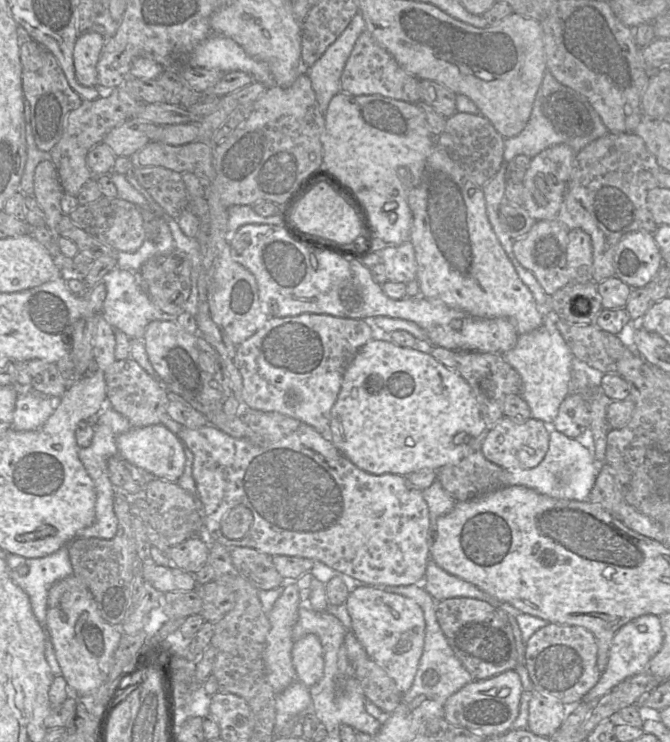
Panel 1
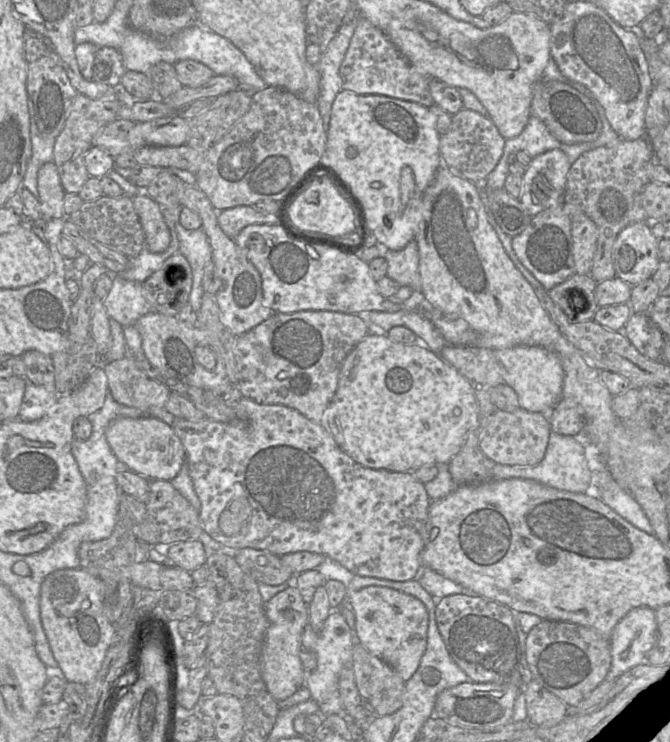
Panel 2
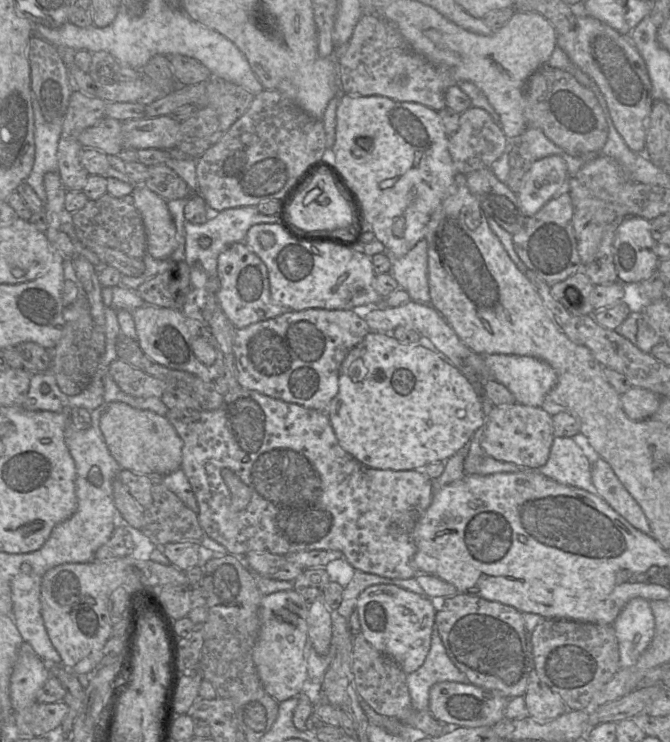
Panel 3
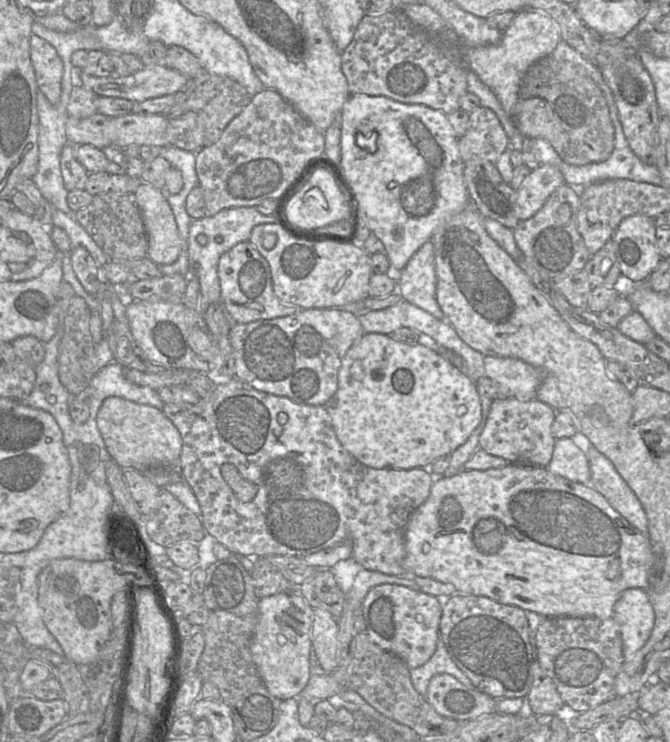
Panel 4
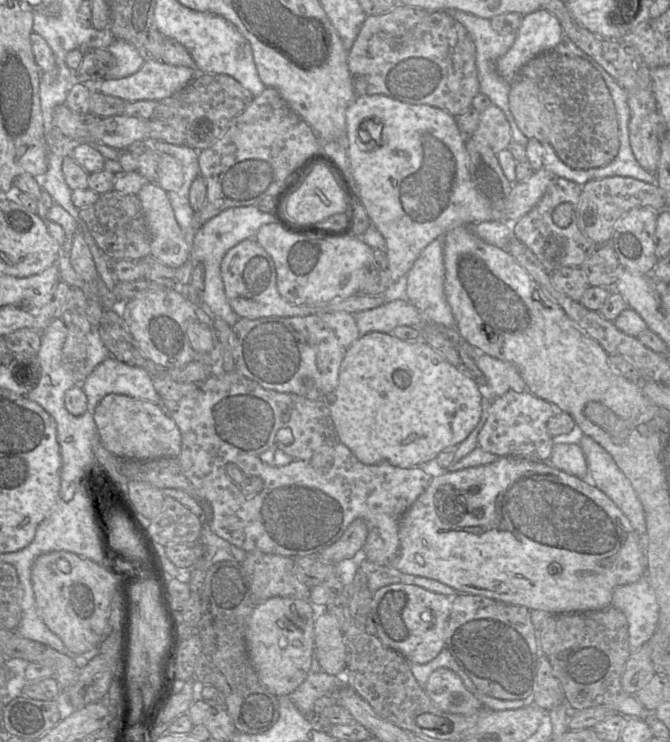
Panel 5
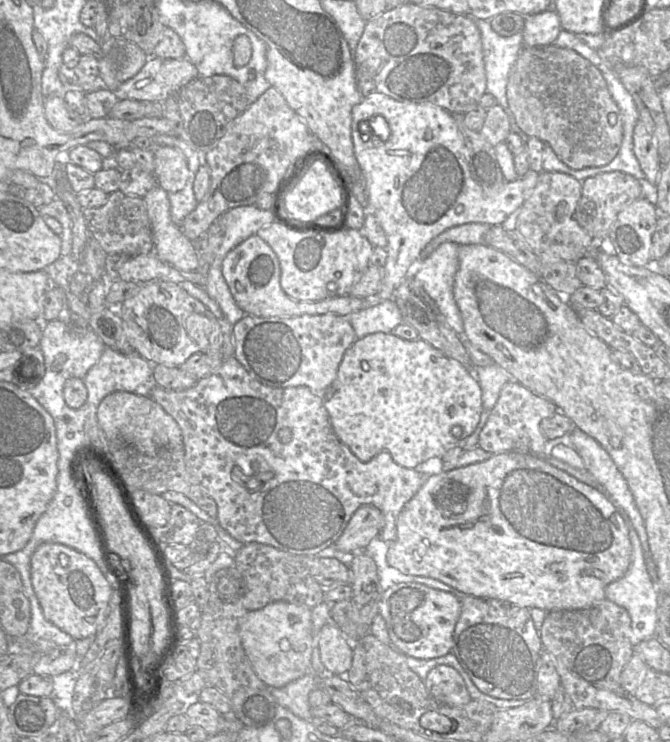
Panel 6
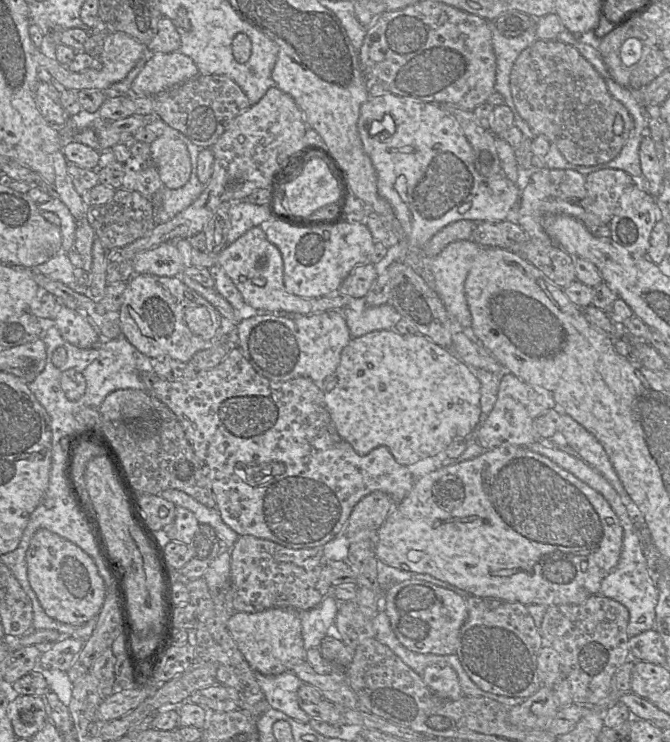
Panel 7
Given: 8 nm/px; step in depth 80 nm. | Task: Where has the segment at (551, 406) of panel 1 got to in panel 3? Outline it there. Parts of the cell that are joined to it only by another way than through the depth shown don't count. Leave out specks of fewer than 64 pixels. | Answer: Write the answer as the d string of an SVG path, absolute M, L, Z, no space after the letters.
M495 354L485 356L485 362L492 379L504 385L521 405L542 407L557 384L555 370L533 357Z

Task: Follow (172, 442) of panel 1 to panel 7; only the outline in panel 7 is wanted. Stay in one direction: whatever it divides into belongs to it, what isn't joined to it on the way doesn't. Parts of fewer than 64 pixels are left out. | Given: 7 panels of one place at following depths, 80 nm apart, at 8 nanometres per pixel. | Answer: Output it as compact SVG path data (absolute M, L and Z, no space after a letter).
M122 389L108 394L99 412L107 421L175 417L166 405L142 390Z

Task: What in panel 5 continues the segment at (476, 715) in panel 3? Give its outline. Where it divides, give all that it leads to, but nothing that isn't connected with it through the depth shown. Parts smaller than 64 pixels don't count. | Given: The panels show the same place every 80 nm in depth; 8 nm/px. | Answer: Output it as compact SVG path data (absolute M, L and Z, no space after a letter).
M438 668L430 674L425 691L434 704L447 713L472 715L484 709L481 702L464 686L461 678L447 668Z

